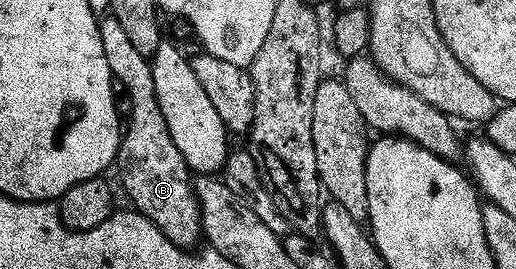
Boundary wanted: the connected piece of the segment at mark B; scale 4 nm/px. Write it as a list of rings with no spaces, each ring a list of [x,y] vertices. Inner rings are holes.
[[[102,19],[100,25],[107,66],[111,66],[114,80],[123,84],[134,106],[121,138],[121,148],[117,152],[115,168],[121,171],[121,184],[133,203],[130,205],[147,217],[172,244],[186,250],[196,249],[202,243],[203,233],[195,180],[183,154],[179,154],[179,146],[175,146],[175,138],[171,138],[171,130],[167,130],[167,118],[163,118],[163,110],[159,110],[150,57],[135,50],[131,38],[118,20]]]

